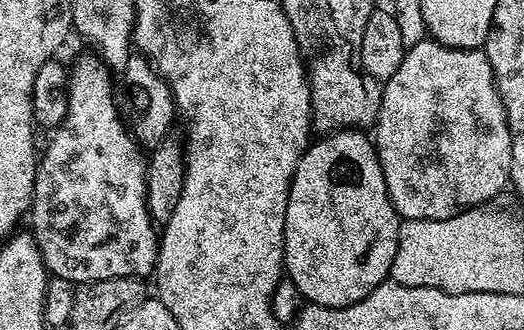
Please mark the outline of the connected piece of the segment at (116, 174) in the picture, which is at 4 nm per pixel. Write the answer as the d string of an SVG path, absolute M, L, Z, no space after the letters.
M97 53L81 55L74 61L69 72L69 96L67 97L67 117L52 132L53 140L46 145L45 151L40 152L35 173L35 189L33 201L27 212L28 222L33 222L31 234L37 242L39 253L45 262L46 272L50 276L66 279L75 285L82 283L98 283L104 279L132 279L134 277L152 276L157 266L157 249L159 246L159 231L147 209L147 155L140 143L137 142L132 131L129 130L126 120L123 118L118 100L115 98L115 87L109 84L111 71Z

